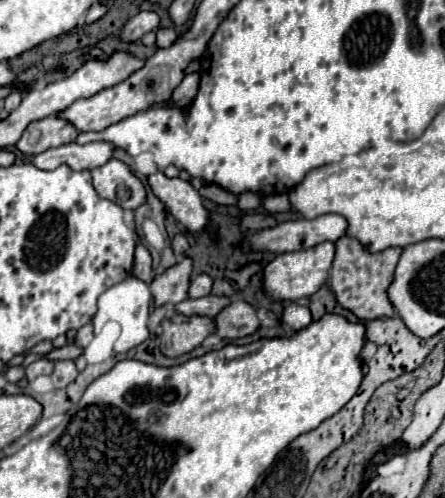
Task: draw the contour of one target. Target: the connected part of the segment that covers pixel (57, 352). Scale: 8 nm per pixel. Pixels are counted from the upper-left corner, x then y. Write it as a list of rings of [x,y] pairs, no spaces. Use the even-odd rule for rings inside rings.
[[[71,343],[71,345],[65,345],[65,347],[61,347],[61,349],[53,349],[53,351],[47,355],[47,359],[51,359],[51,361],[77,359],[81,353],[83,353],[83,349],[81,349],[79,345],[75,345],[75,343]]]

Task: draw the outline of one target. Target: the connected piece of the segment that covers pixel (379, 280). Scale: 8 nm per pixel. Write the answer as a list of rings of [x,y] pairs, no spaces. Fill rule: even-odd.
[[[343,237],[337,243],[335,261],[331,267],[331,291],[335,293],[341,307],[355,313],[361,321],[371,319],[387,319],[395,317],[395,307],[387,297],[387,289],[393,283],[393,273],[401,257],[401,247],[391,247],[381,253],[371,253],[363,243],[353,237]]]

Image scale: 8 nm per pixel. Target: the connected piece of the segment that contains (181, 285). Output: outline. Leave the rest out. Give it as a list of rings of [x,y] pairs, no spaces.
[[[183,259],[179,265],[169,267],[165,273],[155,275],[151,287],[151,293],[155,295],[155,305],[165,303],[181,303],[189,295],[189,275],[191,275],[191,259]]]

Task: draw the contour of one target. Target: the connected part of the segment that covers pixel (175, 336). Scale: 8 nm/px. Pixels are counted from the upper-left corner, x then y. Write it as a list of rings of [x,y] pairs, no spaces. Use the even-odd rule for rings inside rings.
[[[175,315],[173,319],[163,321],[161,351],[167,357],[179,357],[183,353],[199,347],[205,337],[215,333],[215,319],[199,315]]]

